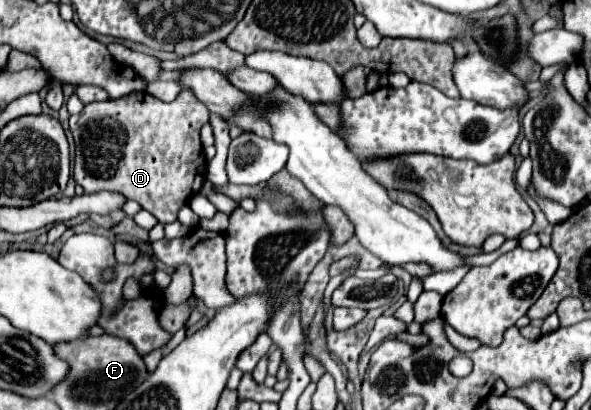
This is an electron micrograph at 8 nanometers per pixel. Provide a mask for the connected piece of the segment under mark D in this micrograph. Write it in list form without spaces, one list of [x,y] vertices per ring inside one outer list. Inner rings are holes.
[[[182,90],[178,94],[178,98],[174,102],[162,102],[154,96],[150,96],[148,92],[132,92],[124,98],[118,100],[104,100],[104,102],[90,102],[84,106],[84,110],[78,116],[70,116],[70,130],[74,136],[74,144],[76,144],[76,162],[74,162],[74,180],[86,190],[86,192],[98,192],[98,190],[120,190],[122,194],[126,194],[128,200],[136,200],[144,210],[148,210],[150,214],[154,214],[158,218],[160,224],[168,224],[176,220],[178,210],[186,204],[188,198],[192,198],[204,184],[206,180],[206,156],[202,152],[202,144],[200,144],[200,128],[210,122],[210,110],[194,98],[194,94],[190,90]]]

